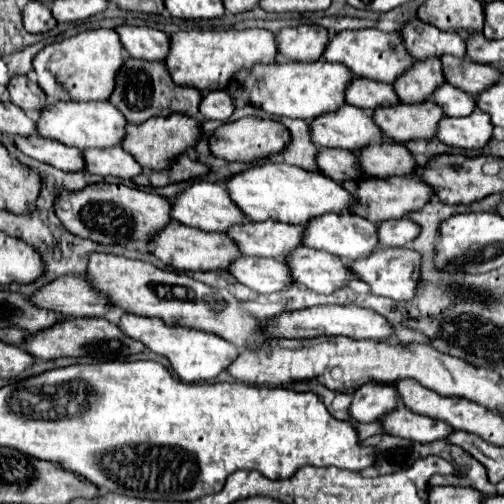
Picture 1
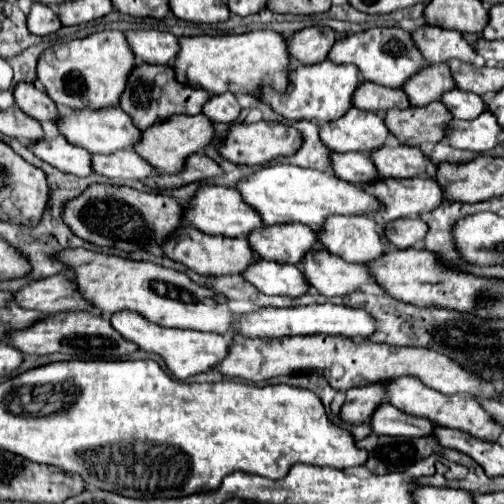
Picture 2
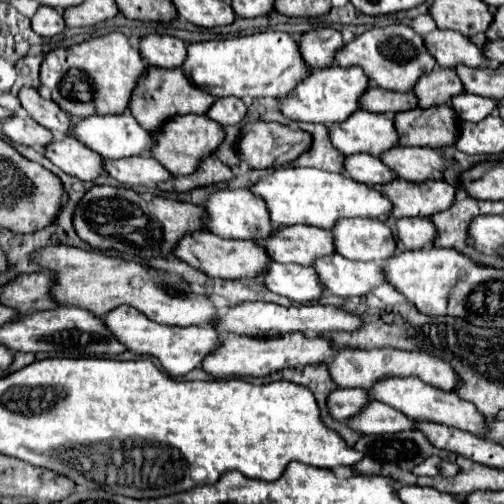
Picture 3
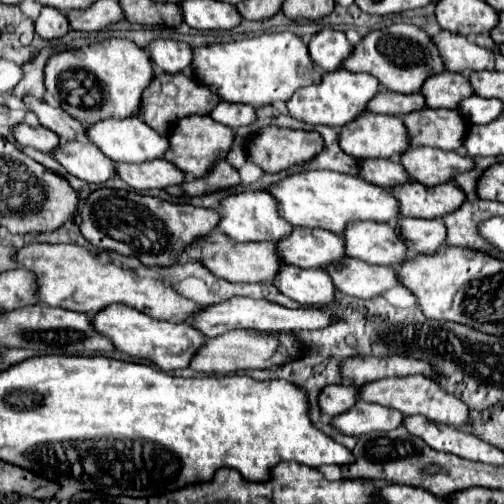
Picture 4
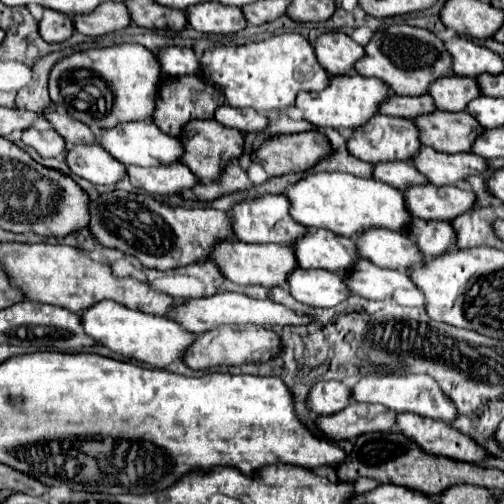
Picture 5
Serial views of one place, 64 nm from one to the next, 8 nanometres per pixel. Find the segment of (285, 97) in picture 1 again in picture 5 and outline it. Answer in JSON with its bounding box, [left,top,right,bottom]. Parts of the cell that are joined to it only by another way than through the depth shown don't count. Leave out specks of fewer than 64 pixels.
[296,74,390,130]

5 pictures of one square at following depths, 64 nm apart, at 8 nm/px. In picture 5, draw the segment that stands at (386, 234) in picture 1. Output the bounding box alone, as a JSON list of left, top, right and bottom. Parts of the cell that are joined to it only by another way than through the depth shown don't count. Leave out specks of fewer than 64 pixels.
[410,218,458,260]

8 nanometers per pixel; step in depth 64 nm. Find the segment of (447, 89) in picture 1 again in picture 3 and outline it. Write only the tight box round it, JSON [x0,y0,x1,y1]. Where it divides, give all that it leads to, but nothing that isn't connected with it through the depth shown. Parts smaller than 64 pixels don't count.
[452,92,496,122]

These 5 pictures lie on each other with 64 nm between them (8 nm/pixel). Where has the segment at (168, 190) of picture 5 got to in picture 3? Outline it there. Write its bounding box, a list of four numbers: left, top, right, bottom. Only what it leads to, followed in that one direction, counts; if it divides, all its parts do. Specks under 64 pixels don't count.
[104,156,174,186]

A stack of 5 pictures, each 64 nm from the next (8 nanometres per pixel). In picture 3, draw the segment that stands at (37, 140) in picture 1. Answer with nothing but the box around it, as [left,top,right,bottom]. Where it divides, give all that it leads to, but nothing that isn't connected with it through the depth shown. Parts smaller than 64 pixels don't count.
[44,136,106,182]

